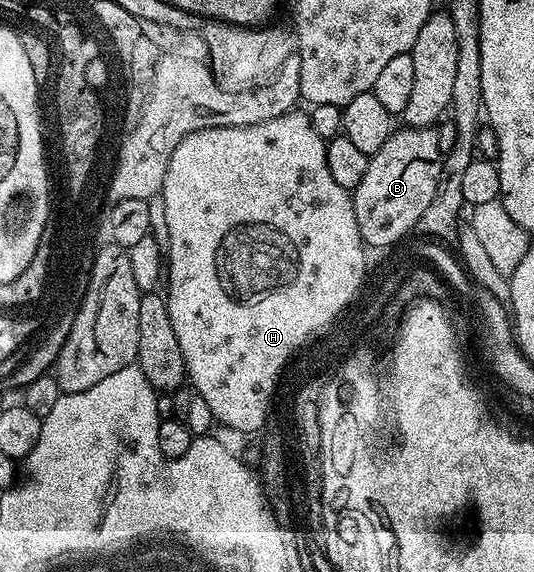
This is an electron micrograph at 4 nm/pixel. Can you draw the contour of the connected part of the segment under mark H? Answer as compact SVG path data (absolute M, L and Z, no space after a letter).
M293 111L291 113L283 113L280 117L275 117L269 121L263 121L257 125L218 125L215 129L200 129L196 133L191 133L189 137L184 137L182 143L178 143L178 147L174 151L174 155L170 159L170 167L168 174L164 180L162 190L162 198L164 197L164 225L168 228L168 245L166 241L166 281L168 277L168 293L166 292L166 300L169 309L170 323L173 324L174 334L178 337L178 344L182 349L182 356L185 360L187 369L187 380L190 382L191 388L194 390L195 396L201 401L204 400L204 405L225 425L228 429L237 429L240 433L256 433L259 434L265 428L265 424L270 417L272 403L277 396L276 380L280 377L280 372L284 369L284 364L291 359L295 354L301 352L302 343L306 343L308 333L313 334L313 330L318 329L324 322L328 322L333 313L336 313L340 306L344 305L348 298L352 297L352 293L356 292L356 286L360 284L360 274L363 273L363 268L368 264L368 257L365 257L366 246L362 235L358 231L358 219L354 215L354 207L352 206L352 194L349 190L338 187L337 180L330 173L328 166L328 146L325 139L320 137L312 126L312 121L307 112Z

